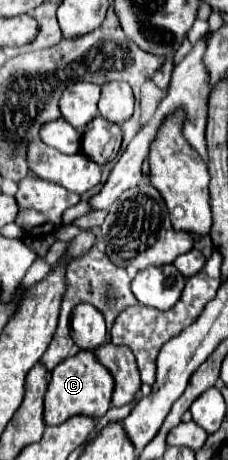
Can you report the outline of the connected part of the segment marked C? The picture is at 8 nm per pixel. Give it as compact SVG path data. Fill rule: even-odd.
M80 350L76 356L66 358L50 372L50 384L44 398L44 424L58 426L76 414L102 418L110 408L112 390L114 378L110 376L110 372L96 360L94 352Z

